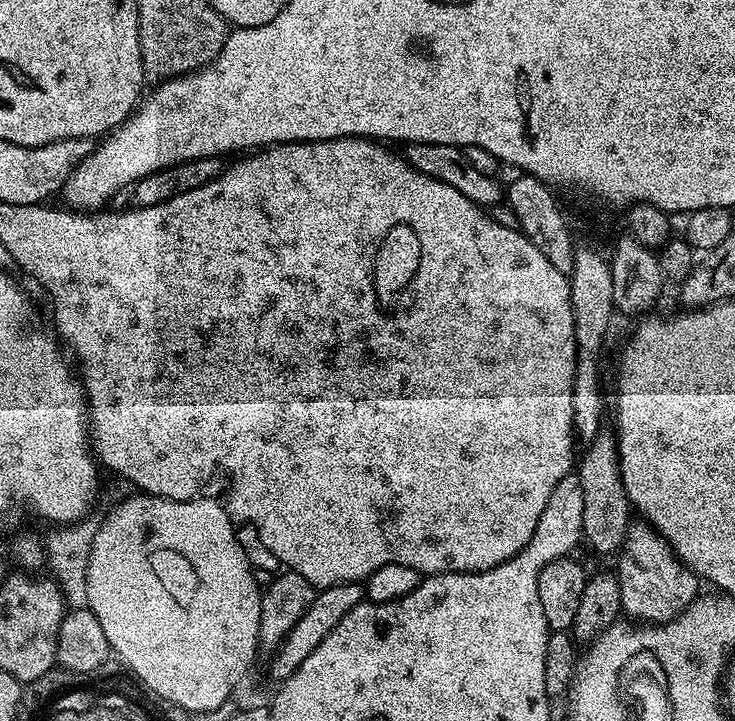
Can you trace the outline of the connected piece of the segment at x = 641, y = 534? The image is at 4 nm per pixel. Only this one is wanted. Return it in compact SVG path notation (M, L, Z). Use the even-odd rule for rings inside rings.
M633 523L627 529L624 542L618 549L620 607L625 617L633 616L633 618L628 618L636 622L671 620L674 615L672 604L681 600L681 605L687 606L697 599L696 583L698 580L693 573L685 569L676 553L661 541L659 535L651 527L640 524Z

